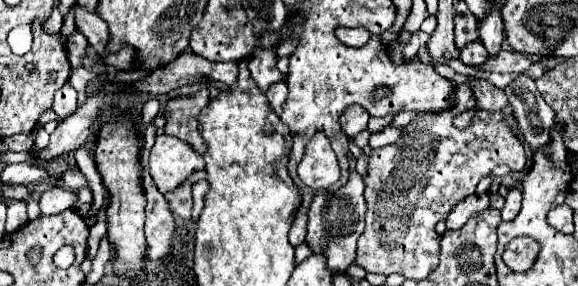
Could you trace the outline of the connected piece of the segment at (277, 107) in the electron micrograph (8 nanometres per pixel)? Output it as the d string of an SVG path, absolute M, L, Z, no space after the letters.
M279 81L279 83L271 85L265 95L267 95L267 103L269 103L271 111L273 111L275 115L279 115L279 113L281 113L281 107L283 107L283 103L285 103L285 95L287 95L285 81Z

